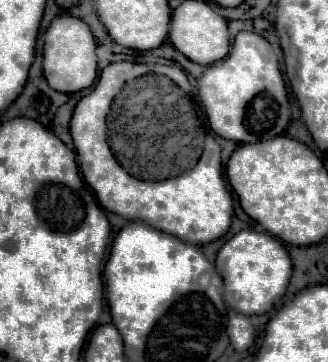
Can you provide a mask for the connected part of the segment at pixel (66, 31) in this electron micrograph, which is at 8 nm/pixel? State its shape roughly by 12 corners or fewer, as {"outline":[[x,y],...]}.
{"outline":[[73,16],[45,32],[43,74],[57,92],[97,78],[95,38]]}

